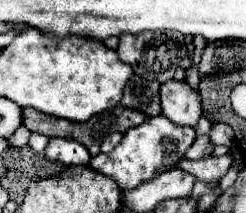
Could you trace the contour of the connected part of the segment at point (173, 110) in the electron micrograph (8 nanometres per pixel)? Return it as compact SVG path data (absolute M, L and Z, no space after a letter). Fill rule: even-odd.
M169 80L161 84L161 108L169 120L187 126L197 126L203 114L199 92L193 90L185 80Z

